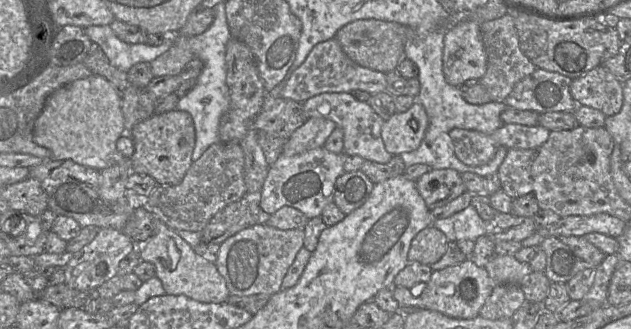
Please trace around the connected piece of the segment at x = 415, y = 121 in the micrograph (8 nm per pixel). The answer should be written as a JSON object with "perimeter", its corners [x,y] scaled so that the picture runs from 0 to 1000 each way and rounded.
{"perimeter":[[[664,310],[642,340],[626,340],[609,368],[604,413],[612,456],[635,471],[659,456],[672,422],[680,383],[674,328]]]}

